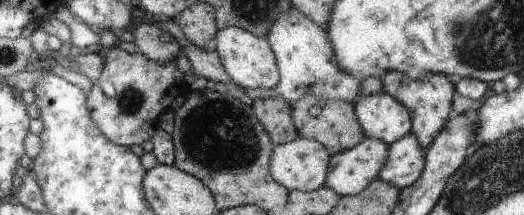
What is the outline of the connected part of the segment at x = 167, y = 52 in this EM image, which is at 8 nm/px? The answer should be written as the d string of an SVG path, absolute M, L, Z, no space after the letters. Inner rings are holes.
M141 20L136 25L136 21L134 21L132 35L134 35L133 42L136 47L148 59L159 64L176 61L178 53L181 51L177 39L174 39L169 32L164 31L160 23Z

